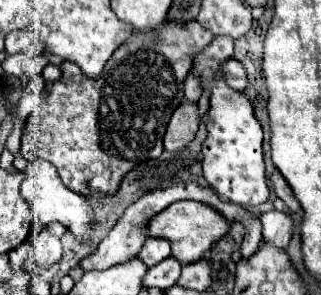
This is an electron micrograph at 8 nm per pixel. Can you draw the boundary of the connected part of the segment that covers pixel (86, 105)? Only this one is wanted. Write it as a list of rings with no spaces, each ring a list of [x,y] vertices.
[[[170,22],[160,26],[156,40],[130,36],[108,60],[98,80],[86,78],[76,64],[62,62],[62,78],[48,82],[48,96],[44,98],[38,114],[28,116],[28,132],[22,136],[18,154],[25,160],[44,158],[56,166],[62,182],[82,196],[114,196],[124,180],[126,172],[136,168],[140,162],[158,158],[164,152],[162,136],[172,112],[184,98],[184,78],[192,68],[196,52],[202,52],[210,42],[212,34],[200,28],[198,22]]]

